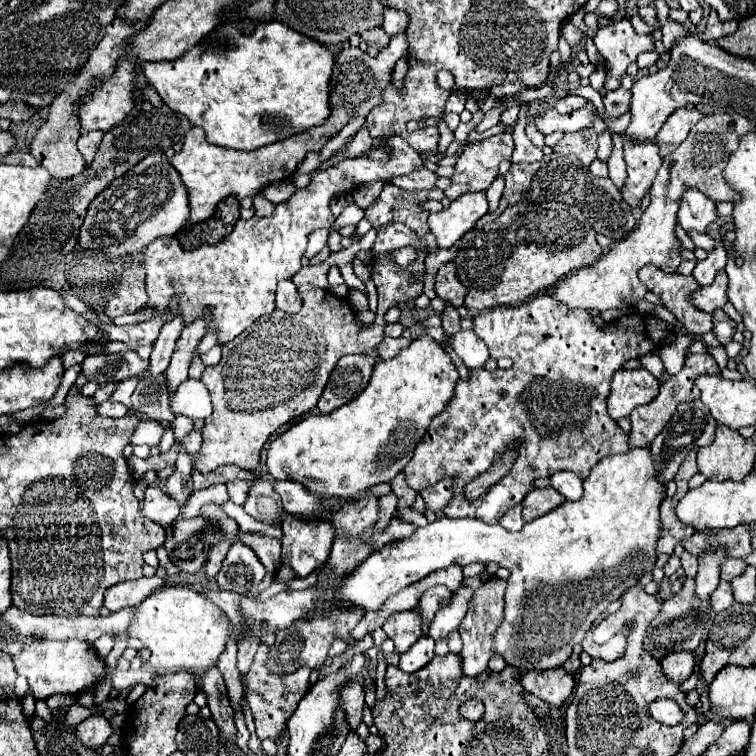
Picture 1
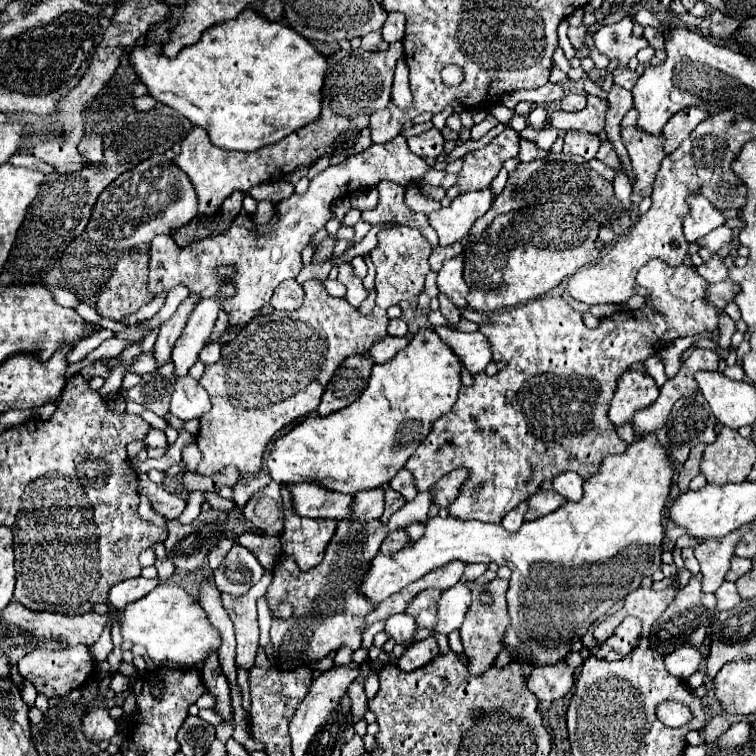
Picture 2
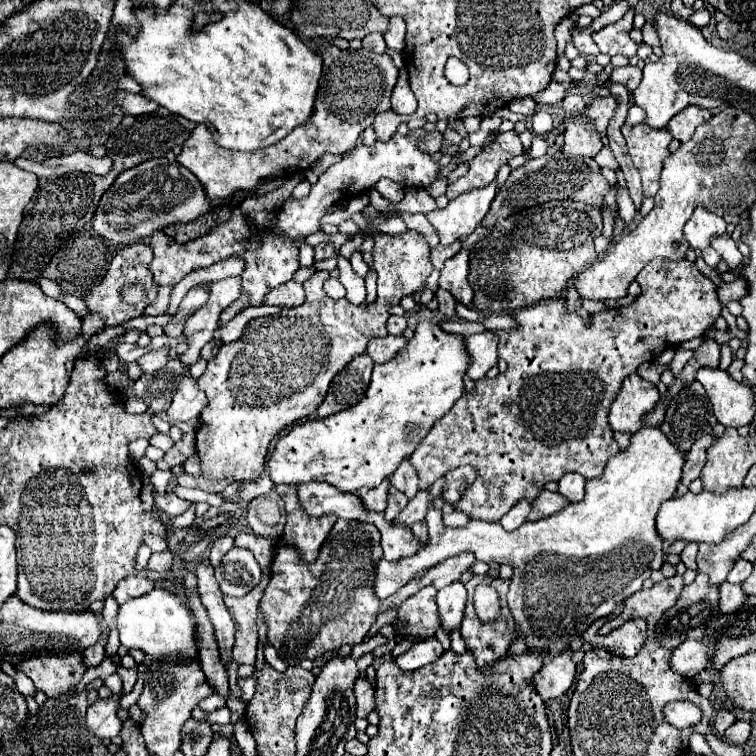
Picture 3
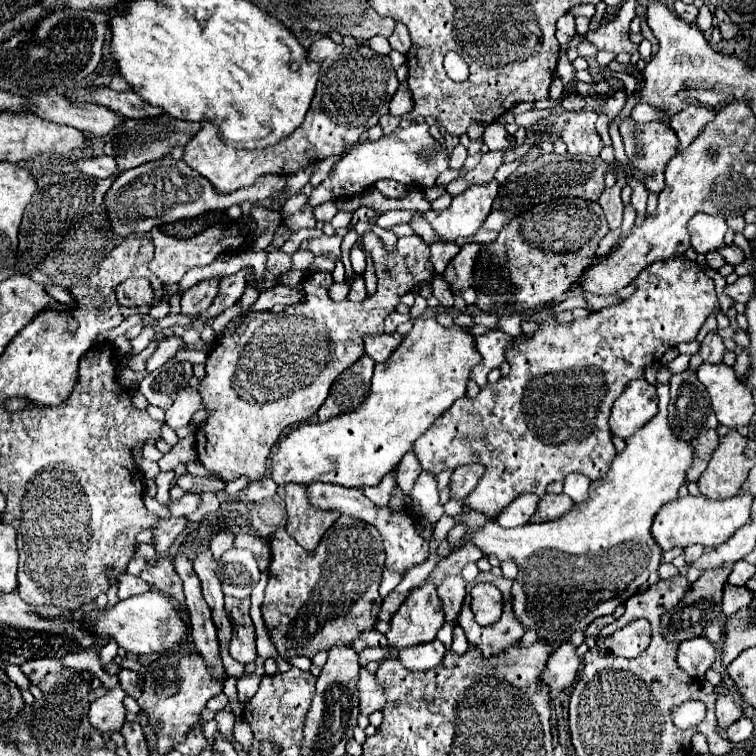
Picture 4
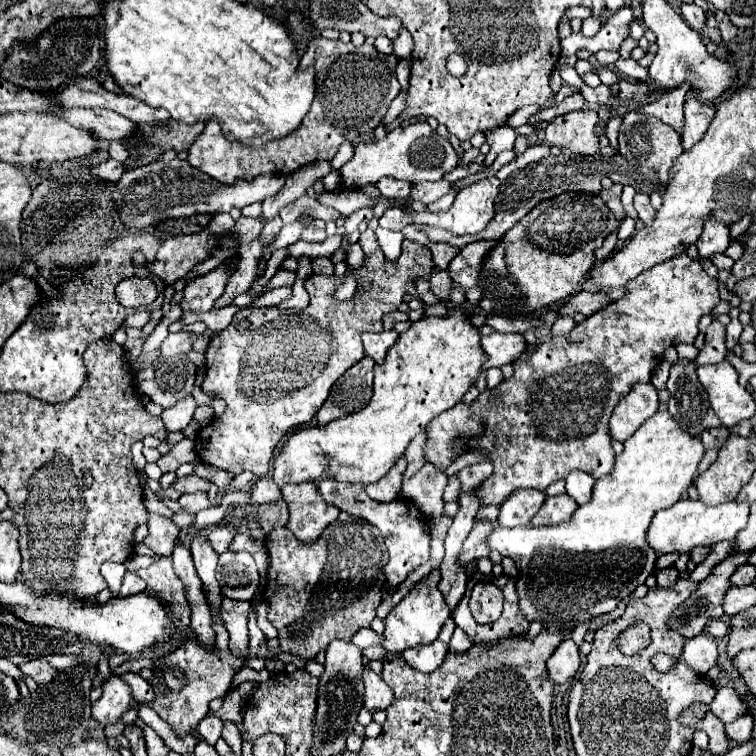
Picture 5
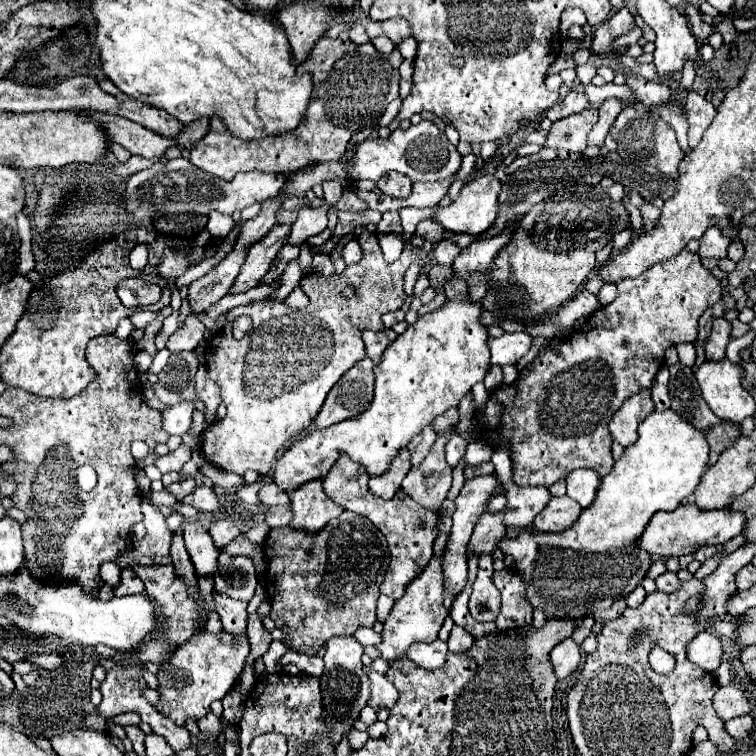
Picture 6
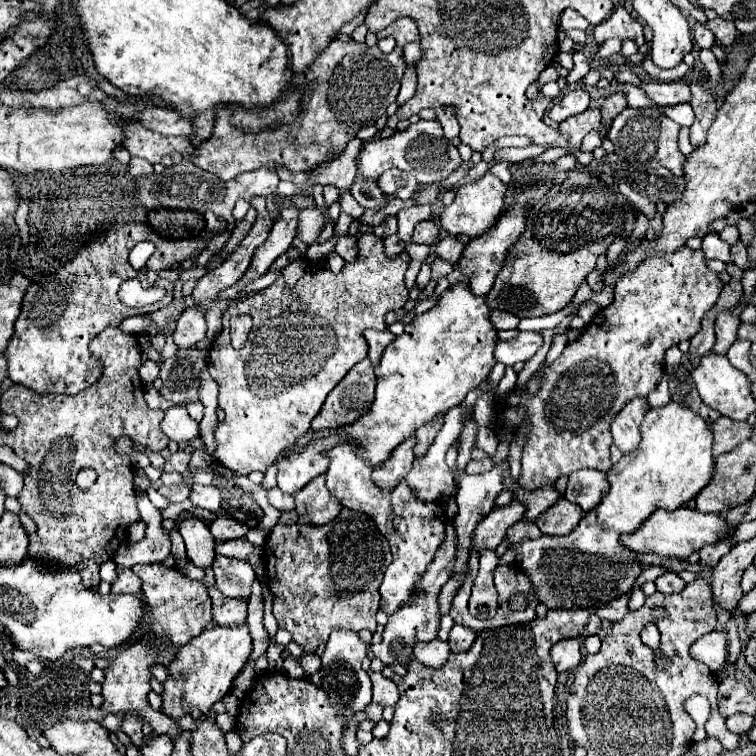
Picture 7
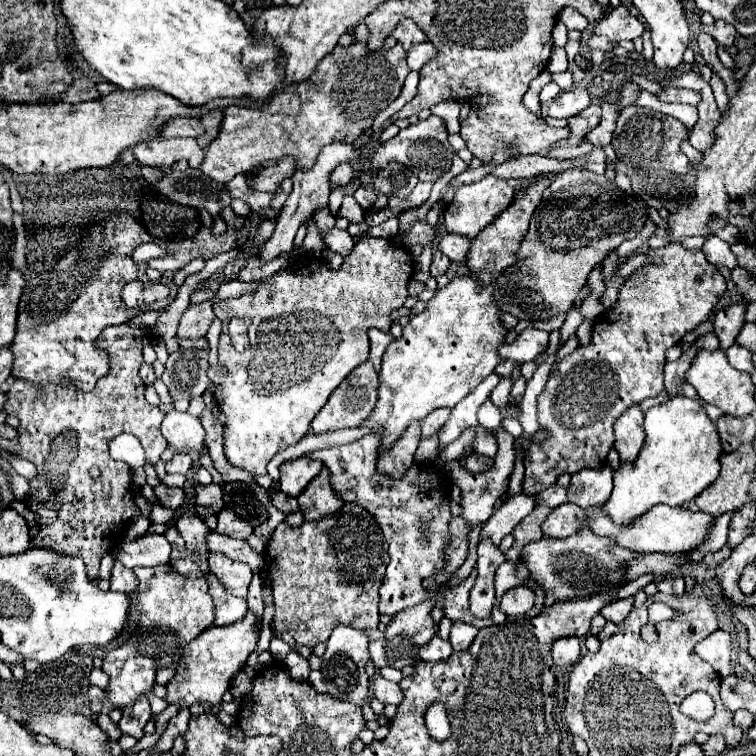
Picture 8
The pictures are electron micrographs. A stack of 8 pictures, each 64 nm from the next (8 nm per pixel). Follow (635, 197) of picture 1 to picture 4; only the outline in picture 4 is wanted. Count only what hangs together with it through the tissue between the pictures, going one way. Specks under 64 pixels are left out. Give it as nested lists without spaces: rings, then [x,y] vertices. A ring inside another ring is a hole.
[[[626,118],[620,124],[620,134],[624,138],[628,158],[632,160],[632,164],[638,170],[646,172],[646,176],[648,176],[646,178],[648,192],[656,192],[656,194],[662,192],[664,190],[664,168],[666,168],[668,160],[676,154],[676,146],[678,146],[678,140],[676,140],[676,134],[672,132],[672,128],[668,128],[668,124],[658,122],[658,120],[640,124],[640,122],[634,122],[632,118]]]

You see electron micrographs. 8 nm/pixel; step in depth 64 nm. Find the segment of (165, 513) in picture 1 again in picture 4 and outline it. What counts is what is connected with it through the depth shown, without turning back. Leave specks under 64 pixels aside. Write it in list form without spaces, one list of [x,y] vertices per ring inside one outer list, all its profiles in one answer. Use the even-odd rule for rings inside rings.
[[[186,494],[180,500],[170,500],[168,510],[170,510],[172,516],[188,516],[198,508],[198,504],[200,504],[200,496]]]

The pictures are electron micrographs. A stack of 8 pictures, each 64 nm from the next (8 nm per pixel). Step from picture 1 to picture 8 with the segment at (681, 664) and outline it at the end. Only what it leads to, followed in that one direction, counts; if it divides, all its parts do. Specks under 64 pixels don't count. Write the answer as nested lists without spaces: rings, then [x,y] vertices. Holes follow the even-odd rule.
[[[716,630],[694,646],[694,652],[706,660],[722,678],[730,674],[730,662],[734,654],[732,638],[724,630]]]

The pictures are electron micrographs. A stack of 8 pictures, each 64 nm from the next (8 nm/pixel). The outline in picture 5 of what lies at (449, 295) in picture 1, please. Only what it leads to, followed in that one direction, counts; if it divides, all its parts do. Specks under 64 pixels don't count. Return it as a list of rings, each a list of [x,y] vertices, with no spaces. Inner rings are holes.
[[[472,242],[466,244],[460,254],[452,260],[452,264],[448,266],[448,274],[452,278],[452,282],[460,284],[460,288],[466,294],[466,300],[470,304],[478,304],[482,290],[478,286],[474,286],[474,282],[478,280],[478,272],[480,272],[480,264],[484,260],[484,256],[488,254],[488,248],[492,248],[494,242]]]

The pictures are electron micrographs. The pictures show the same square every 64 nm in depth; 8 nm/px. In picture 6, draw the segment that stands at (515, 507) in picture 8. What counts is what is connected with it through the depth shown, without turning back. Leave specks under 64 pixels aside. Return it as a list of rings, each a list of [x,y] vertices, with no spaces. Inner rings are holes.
[[[484,512],[484,516],[478,518],[472,538],[468,542],[468,556],[492,554],[496,550],[496,540],[500,540],[504,532],[506,532],[506,526],[502,524],[502,512],[498,514]]]

